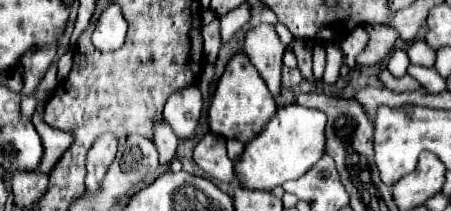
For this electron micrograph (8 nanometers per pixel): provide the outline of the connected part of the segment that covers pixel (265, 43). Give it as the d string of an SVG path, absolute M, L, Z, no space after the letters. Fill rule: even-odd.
M259 24L247 32L245 54L249 56L253 66L259 70L269 92L273 96L279 96L281 94L283 44L279 42L271 24Z

